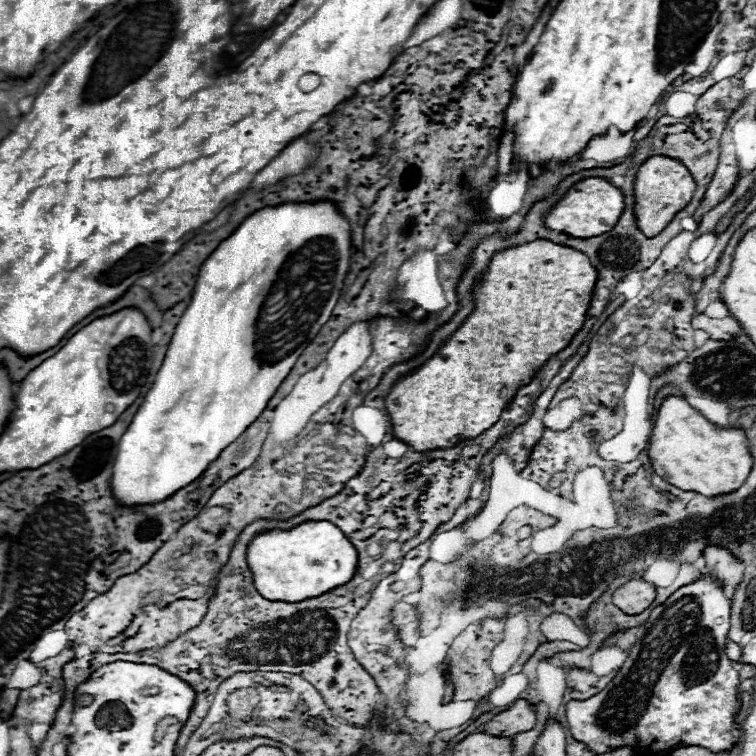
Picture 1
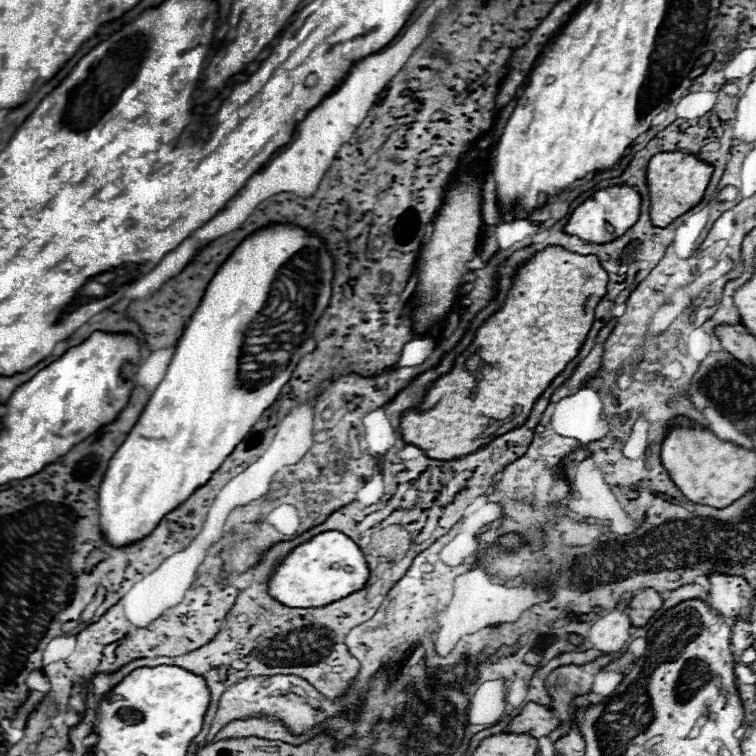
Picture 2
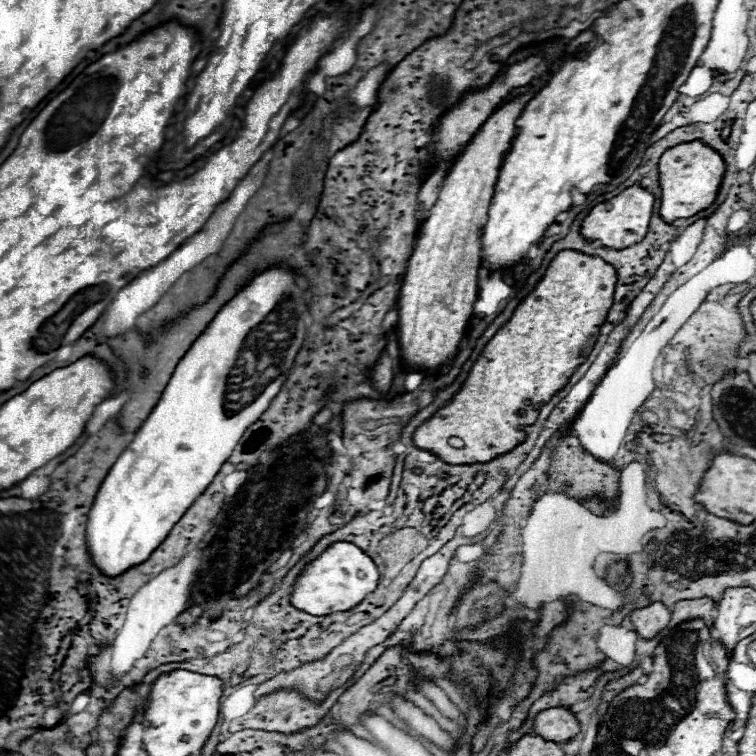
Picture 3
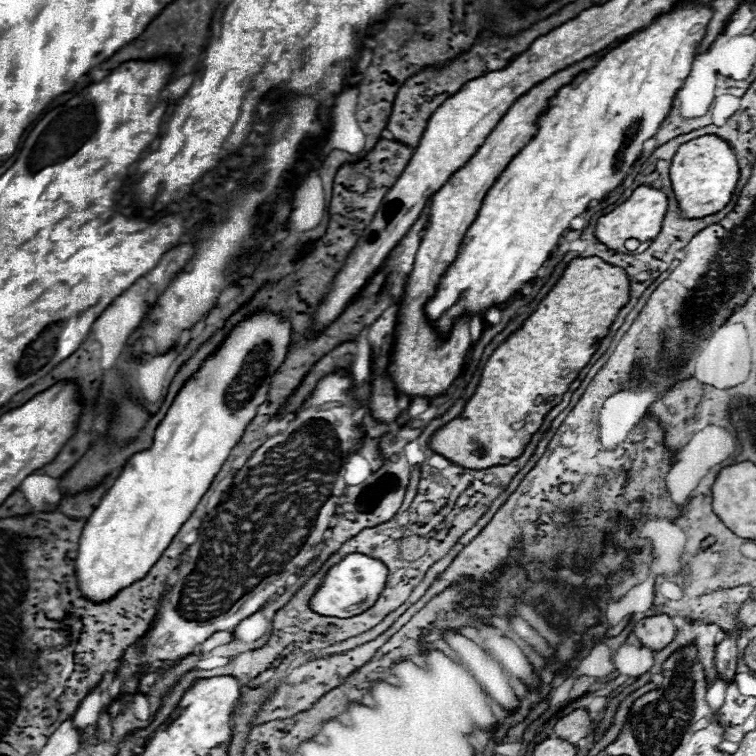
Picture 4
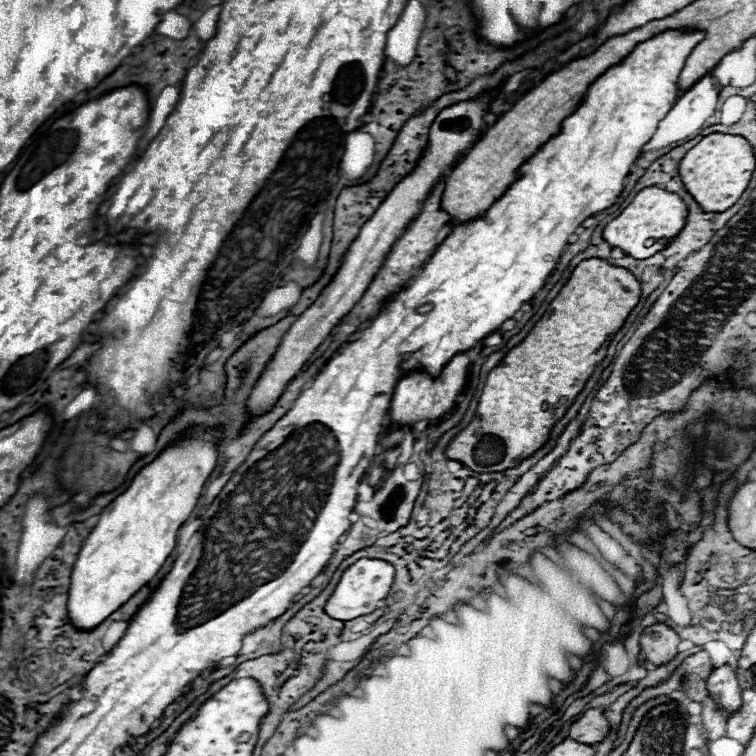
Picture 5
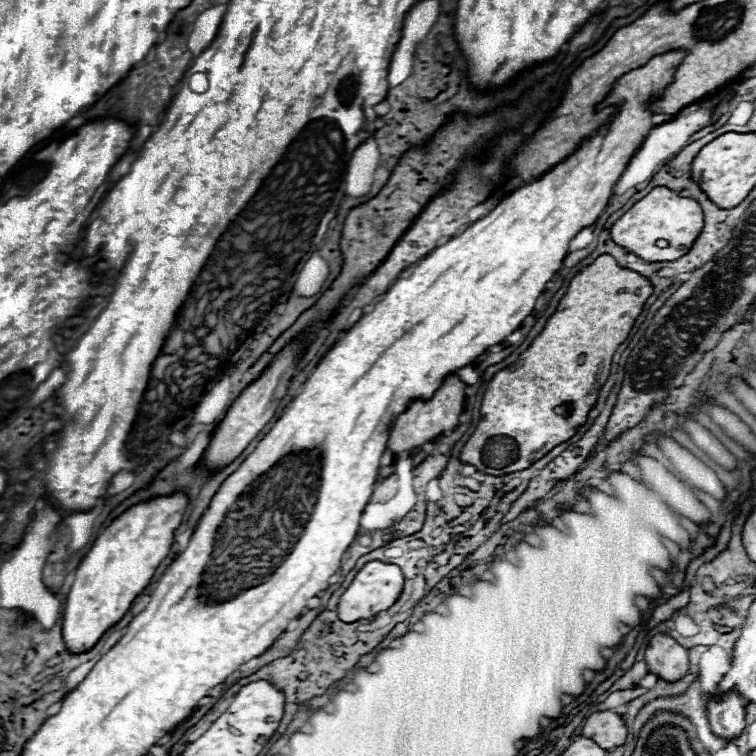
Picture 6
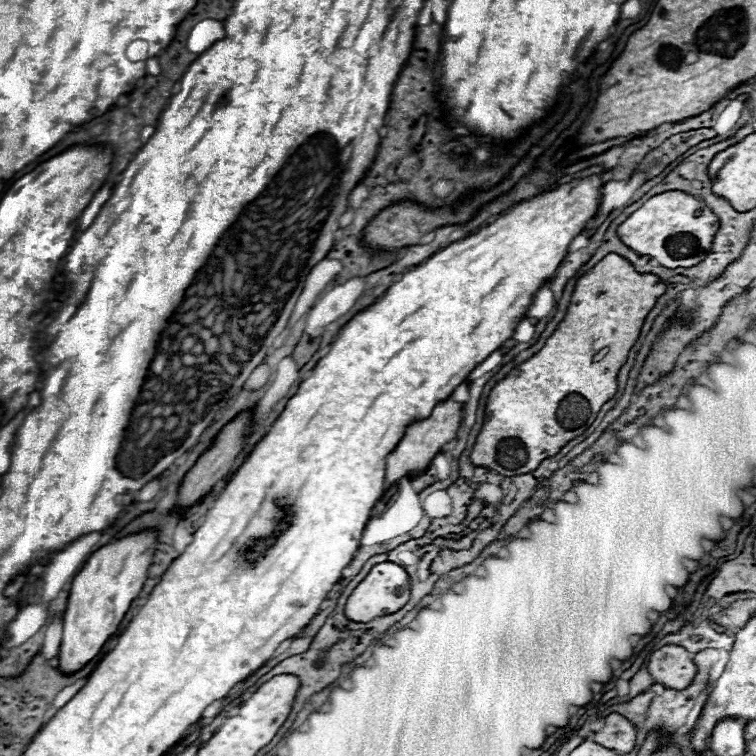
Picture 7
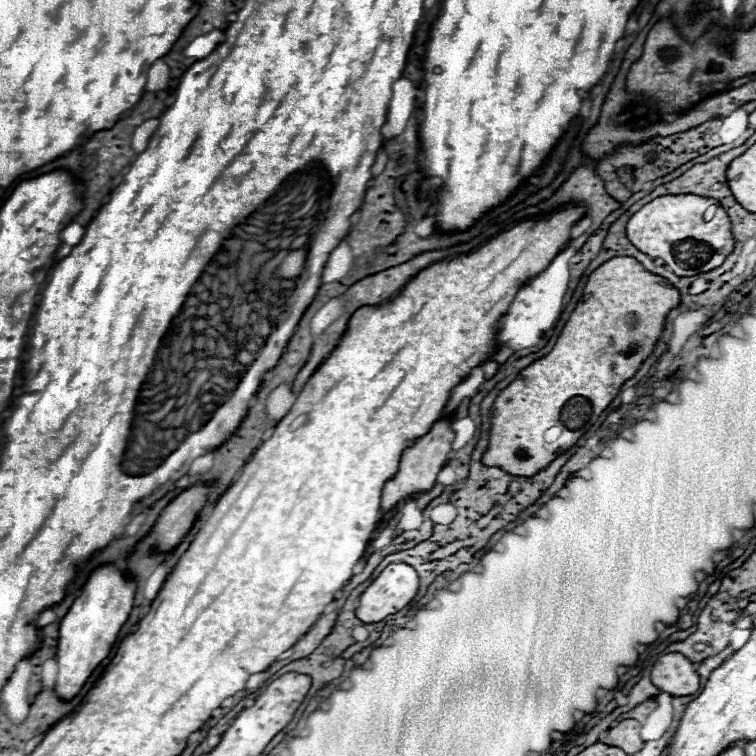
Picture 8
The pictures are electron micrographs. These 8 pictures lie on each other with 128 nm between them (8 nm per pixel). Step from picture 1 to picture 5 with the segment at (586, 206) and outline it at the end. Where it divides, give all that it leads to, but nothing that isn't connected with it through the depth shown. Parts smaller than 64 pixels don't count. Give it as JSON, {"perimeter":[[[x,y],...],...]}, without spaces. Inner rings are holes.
{"perimeter":[[[650,186],[640,190],[634,200],[620,212],[620,216],[616,216],[612,222],[608,222],[604,226],[602,238],[610,244],[610,246],[618,246],[620,250],[624,250],[624,254],[632,254],[632,258],[640,260],[640,258],[650,258],[652,254],[656,254],[658,250],[662,250],[666,246],[666,242],[656,242],[652,246],[644,246],[646,240],[654,238],[674,238],[680,228],[684,226],[686,220],[686,204],[680,200],[678,194]]]}

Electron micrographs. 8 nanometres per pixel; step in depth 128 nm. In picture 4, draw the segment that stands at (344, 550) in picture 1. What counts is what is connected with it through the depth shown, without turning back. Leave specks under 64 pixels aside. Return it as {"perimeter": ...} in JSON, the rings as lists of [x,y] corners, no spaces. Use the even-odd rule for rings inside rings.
{"perimeter":[[[352,552],[352,554],[344,556],[338,564],[330,566],[320,588],[310,598],[308,606],[310,606],[310,610],[314,610],[320,616],[350,618],[350,616],[362,614],[364,610],[368,610],[376,602],[376,598],[384,590],[386,576],[388,576],[388,568],[380,560],[374,560],[374,558],[360,554],[360,552]]]}

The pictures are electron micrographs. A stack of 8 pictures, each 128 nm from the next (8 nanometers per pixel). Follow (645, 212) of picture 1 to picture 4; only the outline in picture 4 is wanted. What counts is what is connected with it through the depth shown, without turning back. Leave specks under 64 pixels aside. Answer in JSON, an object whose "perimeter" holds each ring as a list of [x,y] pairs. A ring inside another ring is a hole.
{"perimeter":[[[706,134],[682,144],[670,162],[670,182],[678,208],[686,218],[702,218],[722,210],[736,188],[738,162],[728,142],[714,134]]]}

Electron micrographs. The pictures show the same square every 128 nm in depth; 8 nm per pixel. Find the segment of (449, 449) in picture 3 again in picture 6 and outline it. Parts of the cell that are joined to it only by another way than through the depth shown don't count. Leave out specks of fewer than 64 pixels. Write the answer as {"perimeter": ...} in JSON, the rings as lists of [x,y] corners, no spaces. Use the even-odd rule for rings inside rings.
{"perimeter":[[[610,254],[598,256],[590,266],[578,272],[556,312],[548,318],[540,336],[536,336],[534,346],[540,350],[538,356],[532,362],[522,362],[524,354],[520,354],[514,370],[508,366],[496,372],[488,382],[480,406],[484,420],[480,420],[474,434],[464,444],[460,460],[474,466],[478,472],[502,476],[526,470],[554,446],[574,436],[574,428],[584,424],[588,410],[610,374],[616,348],[628,338],[650,294],[650,282],[628,268],[620,268]],[[562,404],[570,404],[572,410],[558,414],[556,408]],[[498,438],[512,440],[514,448],[504,444],[502,448],[506,450],[498,450],[498,446],[494,446]]]}

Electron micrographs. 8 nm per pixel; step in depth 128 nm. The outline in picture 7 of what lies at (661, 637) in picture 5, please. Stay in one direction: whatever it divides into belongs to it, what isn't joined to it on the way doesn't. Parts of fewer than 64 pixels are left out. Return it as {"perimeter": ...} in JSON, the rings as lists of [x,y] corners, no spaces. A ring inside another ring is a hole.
{"perimeter":[[[666,644],[650,654],[648,672],[656,682],[664,684],[666,688],[682,690],[696,676],[696,664],[692,662],[686,648]]]}

